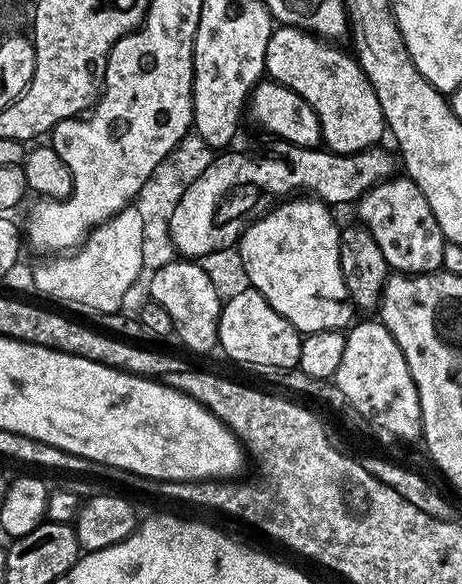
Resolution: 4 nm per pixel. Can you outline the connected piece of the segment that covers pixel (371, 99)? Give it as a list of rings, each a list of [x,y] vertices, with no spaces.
[[[276,26],[269,45],[265,45],[266,74],[274,82],[293,89],[317,113],[326,150],[336,151],[338,155],[366,151],[385,135],[381,101],[377,101],[377,93],[373,93],[373,85],[359,67],[358,59],[348,52],[347,55],[334,42],[300,27]]]

